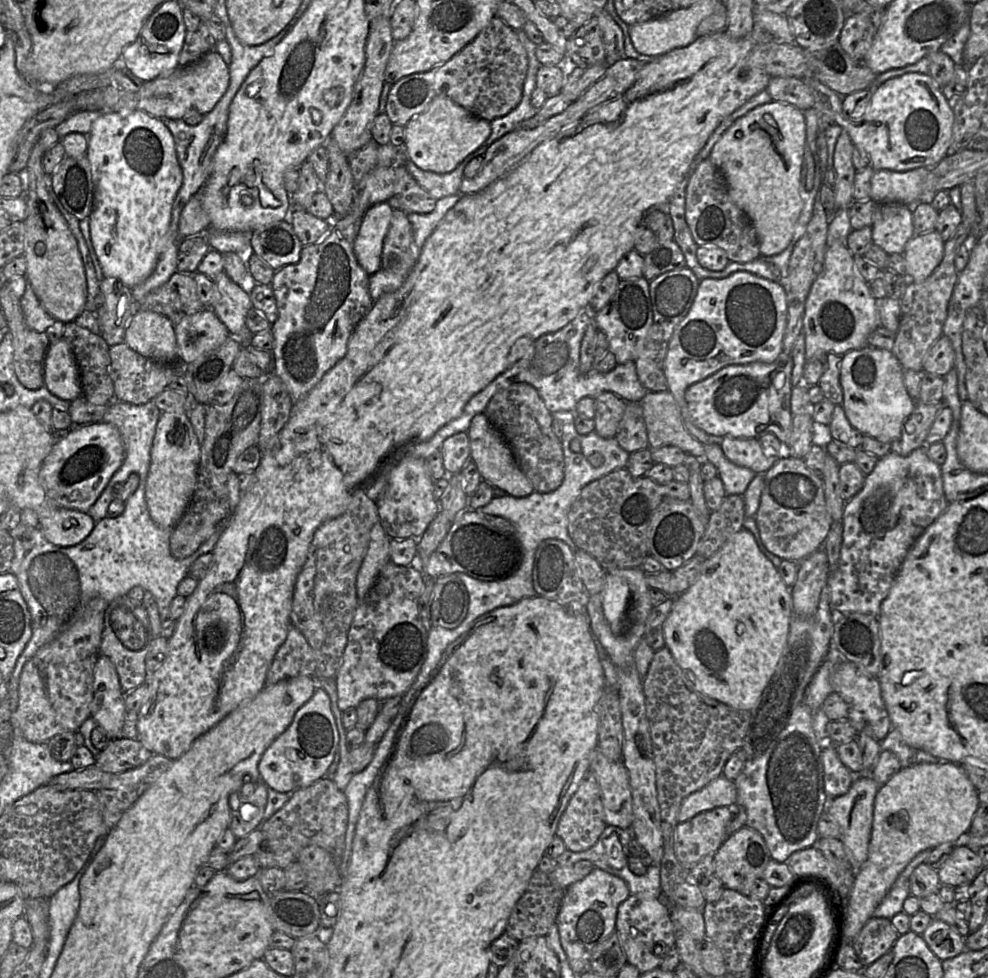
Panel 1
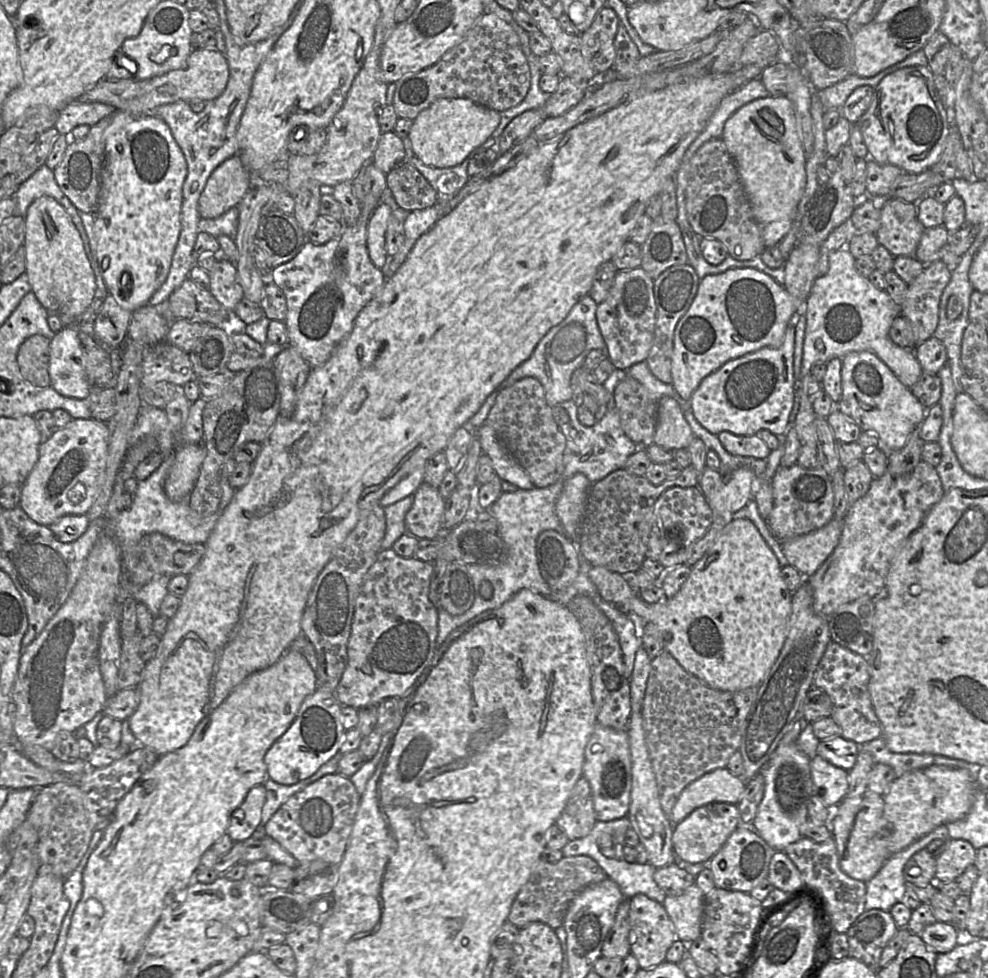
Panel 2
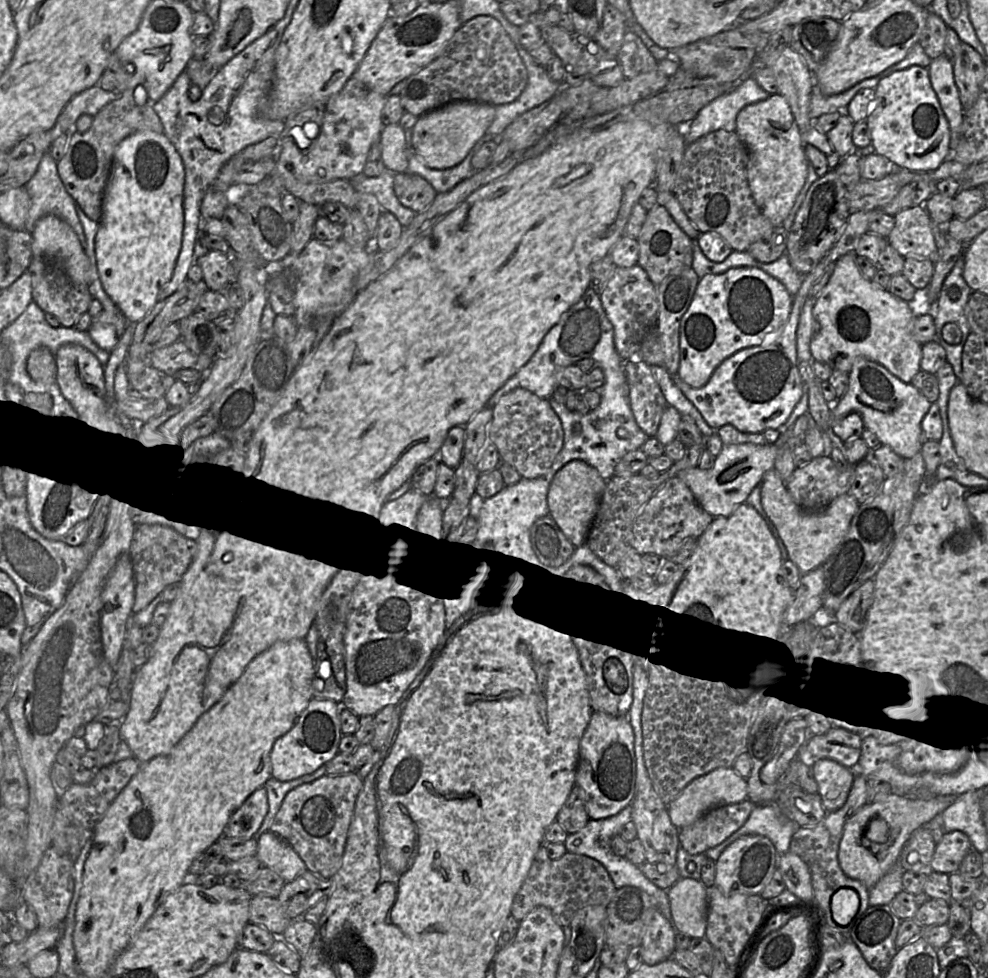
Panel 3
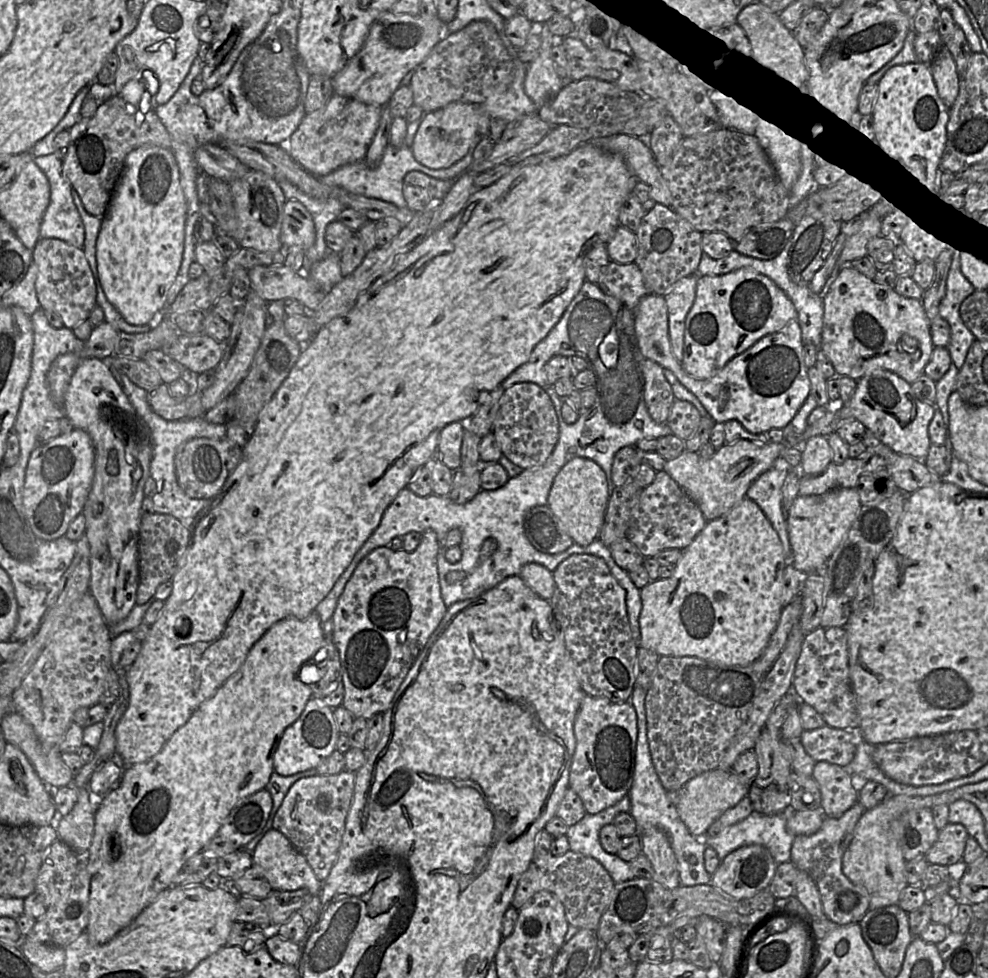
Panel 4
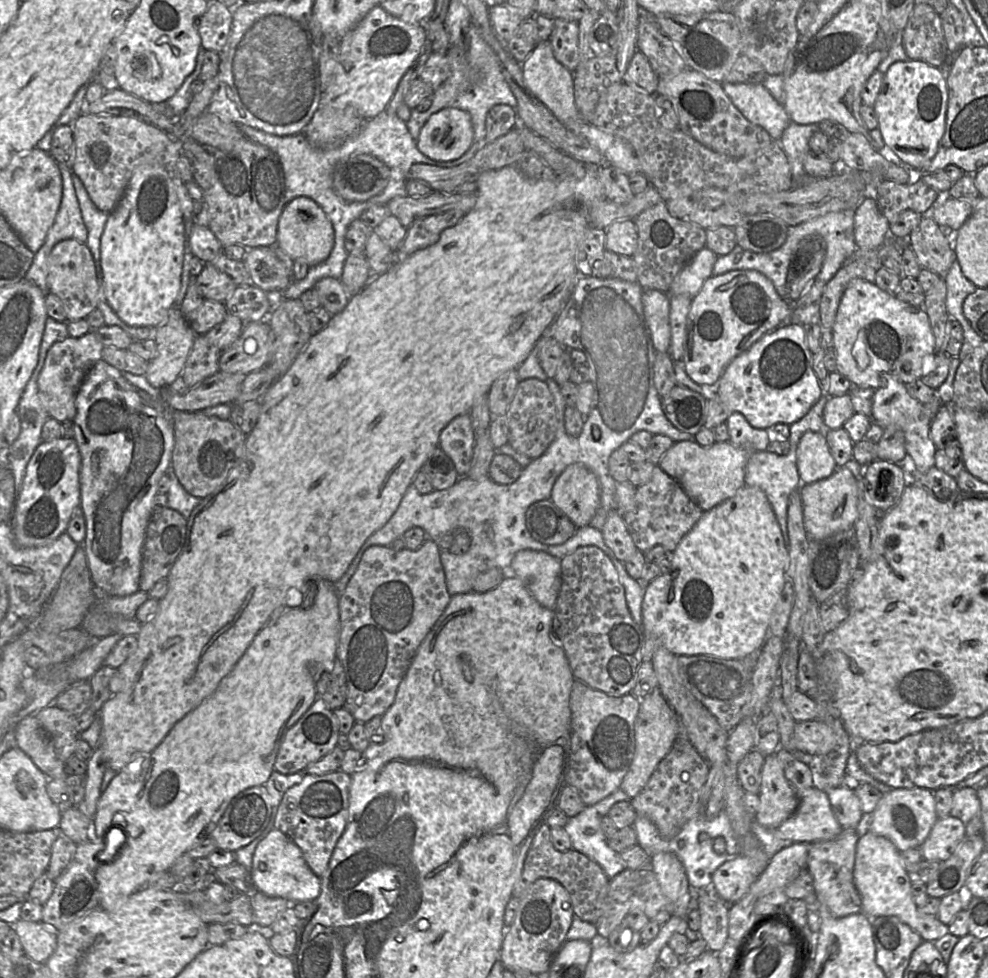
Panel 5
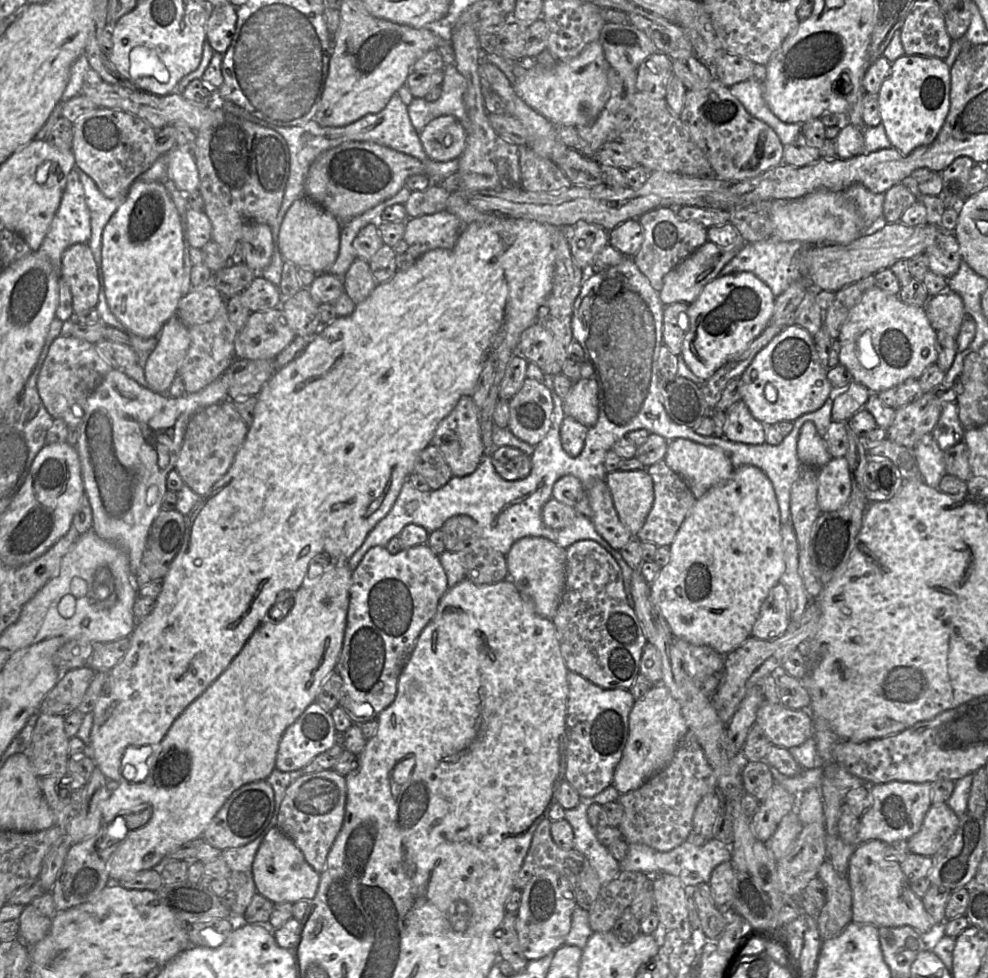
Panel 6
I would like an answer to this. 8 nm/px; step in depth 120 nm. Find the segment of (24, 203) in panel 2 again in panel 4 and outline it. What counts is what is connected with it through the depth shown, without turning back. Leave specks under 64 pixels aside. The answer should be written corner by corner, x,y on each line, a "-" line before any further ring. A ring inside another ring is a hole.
50,154
34,157
50,185
50,202
44,213
41,239
59,239
76,248
84,248
85,231
72,198
72,186
65,176
62,161

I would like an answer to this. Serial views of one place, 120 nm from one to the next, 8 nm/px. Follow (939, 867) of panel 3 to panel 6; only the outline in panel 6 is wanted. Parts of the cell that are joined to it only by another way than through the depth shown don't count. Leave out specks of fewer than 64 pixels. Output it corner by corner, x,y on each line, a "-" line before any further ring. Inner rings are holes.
947,803
932,804
920,830
907,840
911,853
934,856
956,833
960,818

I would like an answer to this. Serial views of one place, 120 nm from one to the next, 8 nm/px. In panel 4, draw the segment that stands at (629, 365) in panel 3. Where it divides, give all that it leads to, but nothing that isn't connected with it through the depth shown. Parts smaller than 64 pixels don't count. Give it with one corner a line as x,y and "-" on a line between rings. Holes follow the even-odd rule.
643,359
644,400
651,418
657,423
667,423
673,405
673,389
664,375
664,368
655,361

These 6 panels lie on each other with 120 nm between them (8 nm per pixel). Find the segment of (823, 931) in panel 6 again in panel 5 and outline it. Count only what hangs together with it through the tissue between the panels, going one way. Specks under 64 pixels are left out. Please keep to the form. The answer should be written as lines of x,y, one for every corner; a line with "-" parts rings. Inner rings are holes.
843,829
833,840
809,843
807,869
813,877
818,903
826,906
838,918
862,912
861,898
853,880
858,838
856,829

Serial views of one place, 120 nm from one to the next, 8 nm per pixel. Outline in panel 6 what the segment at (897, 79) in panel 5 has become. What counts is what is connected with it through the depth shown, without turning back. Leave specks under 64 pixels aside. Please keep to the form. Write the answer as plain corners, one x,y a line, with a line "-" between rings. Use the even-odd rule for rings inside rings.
904,54
892,63
878,92
878,106
893,148
908,155
936,139
949,113
950,89
950,68
942,59

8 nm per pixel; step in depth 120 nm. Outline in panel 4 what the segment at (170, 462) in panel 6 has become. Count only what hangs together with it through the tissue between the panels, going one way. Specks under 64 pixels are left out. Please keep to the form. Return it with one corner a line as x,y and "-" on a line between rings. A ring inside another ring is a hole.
85,358
77,366
64,395
64,410
74,428
89,434
95,449
94,478
82,513
86,520
85,535
90,545
90,592
106,623
111,626
125,619
136,605
141,505
153,455
151,430
138,415
109,368
97,358

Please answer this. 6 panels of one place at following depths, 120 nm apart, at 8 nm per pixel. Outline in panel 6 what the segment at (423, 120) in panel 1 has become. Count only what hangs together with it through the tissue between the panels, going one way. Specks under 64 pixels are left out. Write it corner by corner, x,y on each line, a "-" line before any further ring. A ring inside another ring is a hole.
452,115
431,120
419,134
426,155
437,162
458,159
466,146
467,132

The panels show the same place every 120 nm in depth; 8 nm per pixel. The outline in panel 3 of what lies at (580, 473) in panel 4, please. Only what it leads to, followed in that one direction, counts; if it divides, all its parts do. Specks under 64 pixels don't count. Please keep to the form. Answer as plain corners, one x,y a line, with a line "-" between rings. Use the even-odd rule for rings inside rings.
572,460
554,476
548,491
549,514
575,548
586,545
607,480
583,460

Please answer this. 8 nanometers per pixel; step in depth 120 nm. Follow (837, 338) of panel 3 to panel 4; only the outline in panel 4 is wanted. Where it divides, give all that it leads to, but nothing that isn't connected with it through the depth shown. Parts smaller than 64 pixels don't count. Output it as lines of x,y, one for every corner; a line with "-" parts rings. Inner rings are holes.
848,264
848,265
844,265
841,268
836,280
831,285
829,291
825,295
823,295
823,308
824,308
823,329
822,329
820,349
832,362
837,376
847,376
853,380
858,381
866,373
870,373
876,369
883,369
883,370
889,370
895,373
896,375
898,375
899,377
901,377
907,383
913,384
922,374
924,374
924,368
928,364
932,355
932,351
935,348
935,346
933,345
932,338
931,338
931,331
930,331
931,322
927,318
927,315
925,313
925,310
921,301
917,299
903,297
899,295
897,292
895,292
893,288
884,287
882,285
878,285
874,283
872,280
868,279
863,274
859,273
857,270
855,270
853,267
851,267
-
904,335
909,335
918,341
918,348
916,351
910,350
908,346
906,346
903,343

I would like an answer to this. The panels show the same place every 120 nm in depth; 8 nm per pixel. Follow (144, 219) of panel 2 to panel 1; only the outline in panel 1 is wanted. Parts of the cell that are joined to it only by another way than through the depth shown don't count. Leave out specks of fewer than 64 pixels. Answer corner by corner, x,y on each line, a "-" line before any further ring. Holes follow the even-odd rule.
105,111
92,124
86,152
94,184
90,237
105,277
119,279
129,290
153,272
161,241
169,230
172,207
183,184
173,135
164,120
144,111

